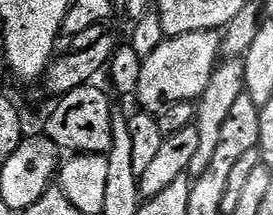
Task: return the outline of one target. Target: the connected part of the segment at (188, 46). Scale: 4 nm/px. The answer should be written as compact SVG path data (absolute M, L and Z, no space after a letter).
M198 31L163 40L142 63L134 100L143 112L153 115L174 104L195 102L206 91L221 55L222 37L216 31Z

